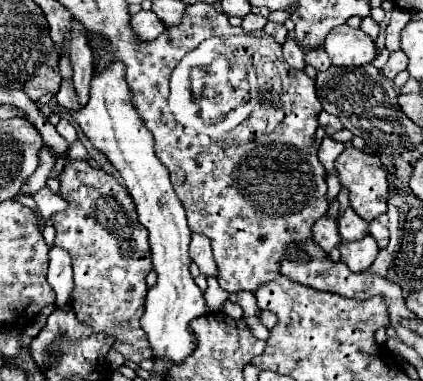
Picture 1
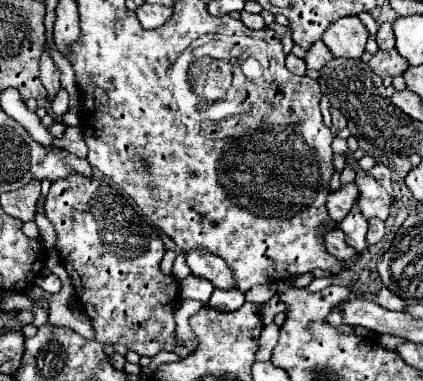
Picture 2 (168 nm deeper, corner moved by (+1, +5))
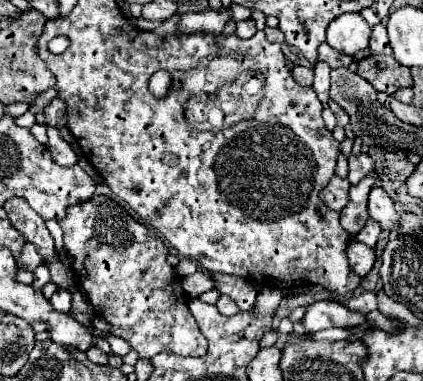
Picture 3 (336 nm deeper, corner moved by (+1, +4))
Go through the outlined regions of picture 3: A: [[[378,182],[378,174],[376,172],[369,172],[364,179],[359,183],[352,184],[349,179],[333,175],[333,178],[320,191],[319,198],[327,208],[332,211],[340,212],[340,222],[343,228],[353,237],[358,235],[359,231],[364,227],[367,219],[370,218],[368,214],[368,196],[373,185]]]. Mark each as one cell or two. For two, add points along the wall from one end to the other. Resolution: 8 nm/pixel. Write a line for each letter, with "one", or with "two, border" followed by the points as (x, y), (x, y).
A: two, border (352, 184), (348, 188), (348, 201), (340, 209), (340, 212)

